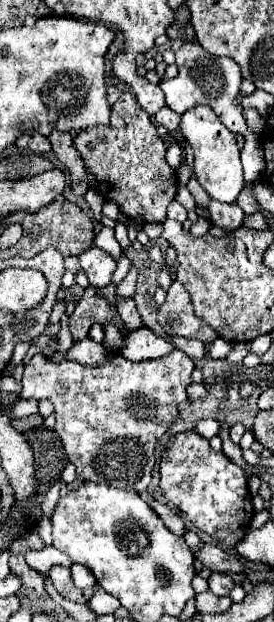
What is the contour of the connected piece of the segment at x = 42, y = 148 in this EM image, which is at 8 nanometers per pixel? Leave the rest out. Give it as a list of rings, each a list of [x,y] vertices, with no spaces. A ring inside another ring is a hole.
[[[30,131],[30,133],[22,135],[22,137],[16,141],[16,147],[20,147],[20,143],[22,143],[24,149],[30,149],[30,151],[34,151],[34,153],[48,153],[48,151],[50,151],[50,141],[48,141],[48,137],[40,135],[40,133],[36,133],[36,131]]]

